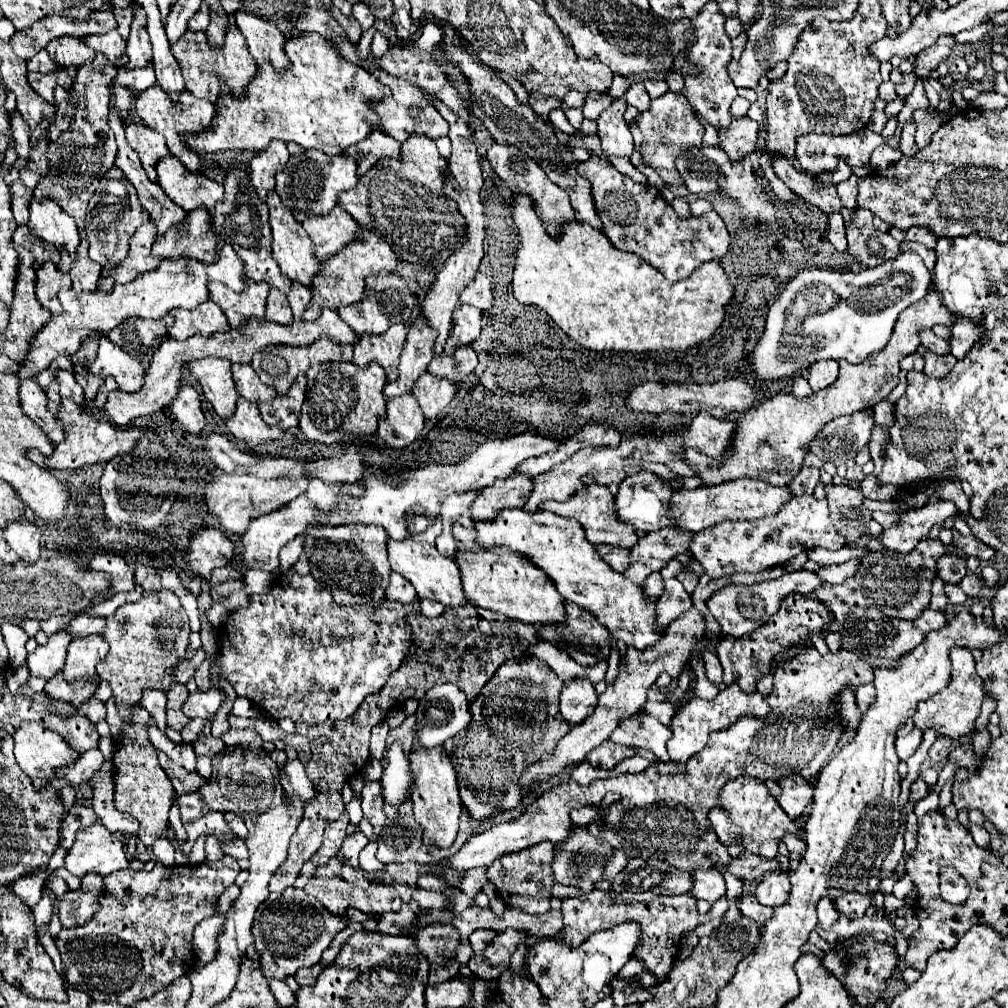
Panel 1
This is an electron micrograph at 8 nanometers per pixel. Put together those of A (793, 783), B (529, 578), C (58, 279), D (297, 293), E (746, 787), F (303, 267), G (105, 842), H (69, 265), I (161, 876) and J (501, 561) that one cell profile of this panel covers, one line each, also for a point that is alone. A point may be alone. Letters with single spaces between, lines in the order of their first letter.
A
B J
C
D
E
F
G
H
I

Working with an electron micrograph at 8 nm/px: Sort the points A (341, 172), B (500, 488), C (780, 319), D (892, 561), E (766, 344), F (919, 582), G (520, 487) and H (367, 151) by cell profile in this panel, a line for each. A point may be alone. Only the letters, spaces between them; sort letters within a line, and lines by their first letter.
A
B G
C E
D F
H

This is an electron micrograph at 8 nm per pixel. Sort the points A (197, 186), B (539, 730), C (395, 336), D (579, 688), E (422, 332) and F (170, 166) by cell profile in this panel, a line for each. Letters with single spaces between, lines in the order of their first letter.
A F
B
C
D
E

